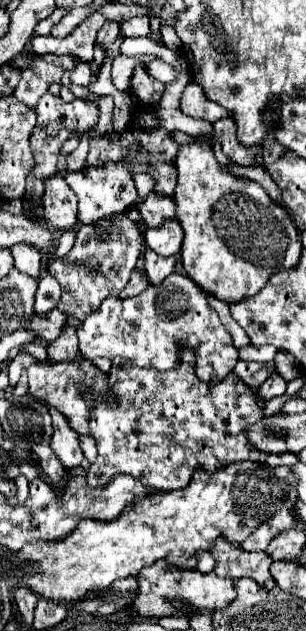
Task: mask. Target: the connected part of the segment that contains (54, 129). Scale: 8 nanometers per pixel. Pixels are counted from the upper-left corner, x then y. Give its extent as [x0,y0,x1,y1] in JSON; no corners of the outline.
[24,92,100,202]

